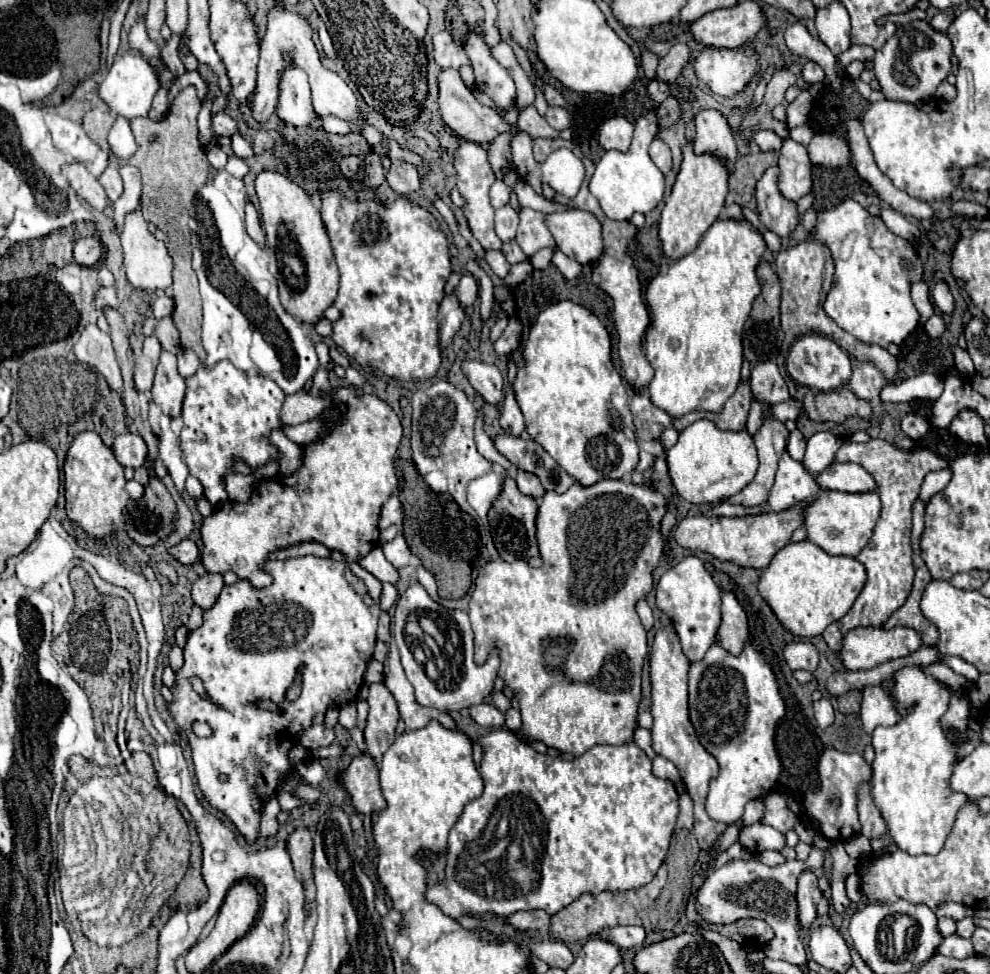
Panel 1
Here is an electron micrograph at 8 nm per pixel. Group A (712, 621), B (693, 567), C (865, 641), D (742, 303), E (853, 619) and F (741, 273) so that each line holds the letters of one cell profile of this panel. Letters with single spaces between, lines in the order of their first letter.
A B
C
D F
E

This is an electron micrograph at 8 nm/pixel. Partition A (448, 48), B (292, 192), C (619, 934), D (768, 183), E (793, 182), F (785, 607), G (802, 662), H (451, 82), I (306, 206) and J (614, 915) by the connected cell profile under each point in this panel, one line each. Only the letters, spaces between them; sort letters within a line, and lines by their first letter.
A
B I
C
D
E
F
G
H
J

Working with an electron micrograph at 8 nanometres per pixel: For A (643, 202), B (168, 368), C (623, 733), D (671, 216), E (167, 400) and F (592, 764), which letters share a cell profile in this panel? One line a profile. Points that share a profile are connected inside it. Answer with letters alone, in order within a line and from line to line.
A
B E
C
D
F

